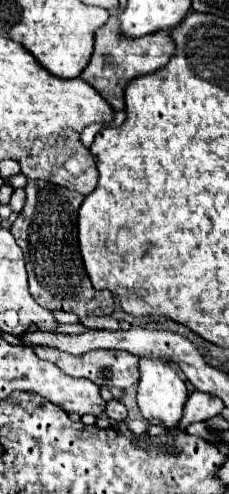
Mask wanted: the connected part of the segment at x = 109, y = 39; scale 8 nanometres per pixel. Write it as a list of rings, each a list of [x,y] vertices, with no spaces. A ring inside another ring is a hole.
[[[110,16],[108,22],[96,30],[94,54],[88,66],[82,70],[80,78],[88,82],[92,88],[96,88],[96,92],[114,110],[124,110],[124,86],[130,82],[130,76],[140,76],[162,68],[162,64],[166,64],[166,60],[170,60],[172,54],[174,54],[174,44],[170,44],[170,36],[166,36],[166,32],[154,32],[138,40],[122,40],[122,36],[118,36],[118,24],[114,24],[114,16]]]

